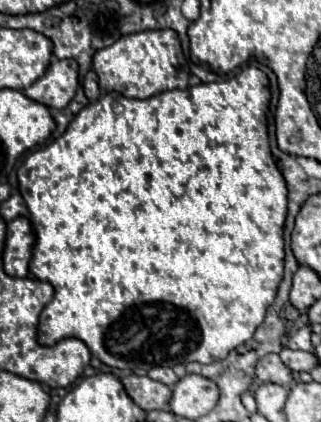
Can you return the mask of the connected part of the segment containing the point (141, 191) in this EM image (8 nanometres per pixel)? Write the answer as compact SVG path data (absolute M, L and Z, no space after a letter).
M248 67L228 81L200 83L184 91L164 91L148 99L128 99L120 93L106 93L96 103L86 105L66 133L54 143L36 149L18 169L20 193L28 205L30 219L36 231L34 255L30 273L50 283L56 289L54 299L40 313L40 345L54 345L60 339L82 339L90 353L102 363L122 369L150 369L150 367L176 367L180 363L214 363L224 359L232 349L252 339L254 331L262 325L266 309L274 303L278 285L284 279L284 223L288 213L286 181L272 159L268 143L266 111L270 105L268 77L256 67Z

